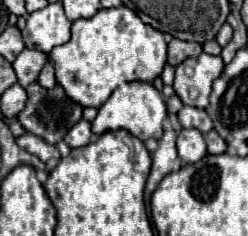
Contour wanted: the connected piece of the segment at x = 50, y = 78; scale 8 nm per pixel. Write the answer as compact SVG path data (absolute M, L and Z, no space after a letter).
M50 62L44 64L44 68L42 68L40 76L38 76L38 82L40 82L44 88L48 88L48 90L56 84L56 78L54 78L54 66L52 66Z

